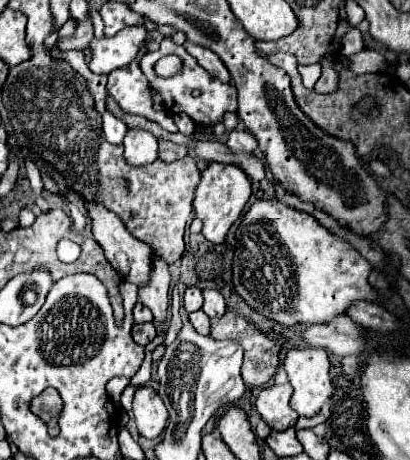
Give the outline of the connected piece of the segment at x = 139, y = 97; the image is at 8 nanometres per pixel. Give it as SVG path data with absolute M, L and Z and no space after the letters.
M141 45L137 57L129 65L113 69L107 75L107 93L119 103L119 107L125 113L141 115L149 121L159 123L165 131L175 133L177 125L173 123L173 117L169 113L157 113L153 109L153 101L149 95L149 81L139 69L139 61L141 61L141 55L145 55L145 51L147 47Z

